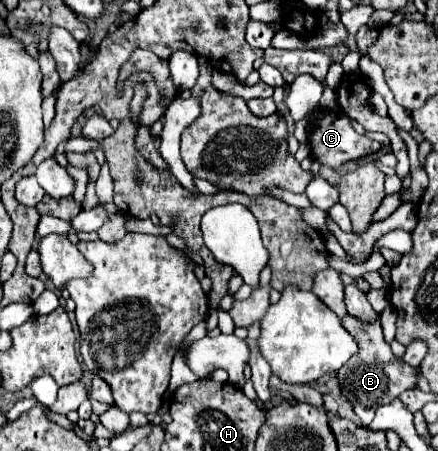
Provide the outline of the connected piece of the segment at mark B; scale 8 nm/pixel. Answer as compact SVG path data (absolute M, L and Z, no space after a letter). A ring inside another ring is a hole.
M347 315L343 319L343 327L359 343L359 351L335 375L339 379L339 387L341 387L343 395L353 405L353 409L355 409L357 417L361 419L361 423L369 425L371 419L375 417L375 411L383 403L389 403L391 399L399 397L407 387L417 385L415 369L411 365L407 365L403 359L399 359L391 353L389 343L385 343L385 339L383 339L383 331L381 331L379 321L377 323L363 323L363 321Z

